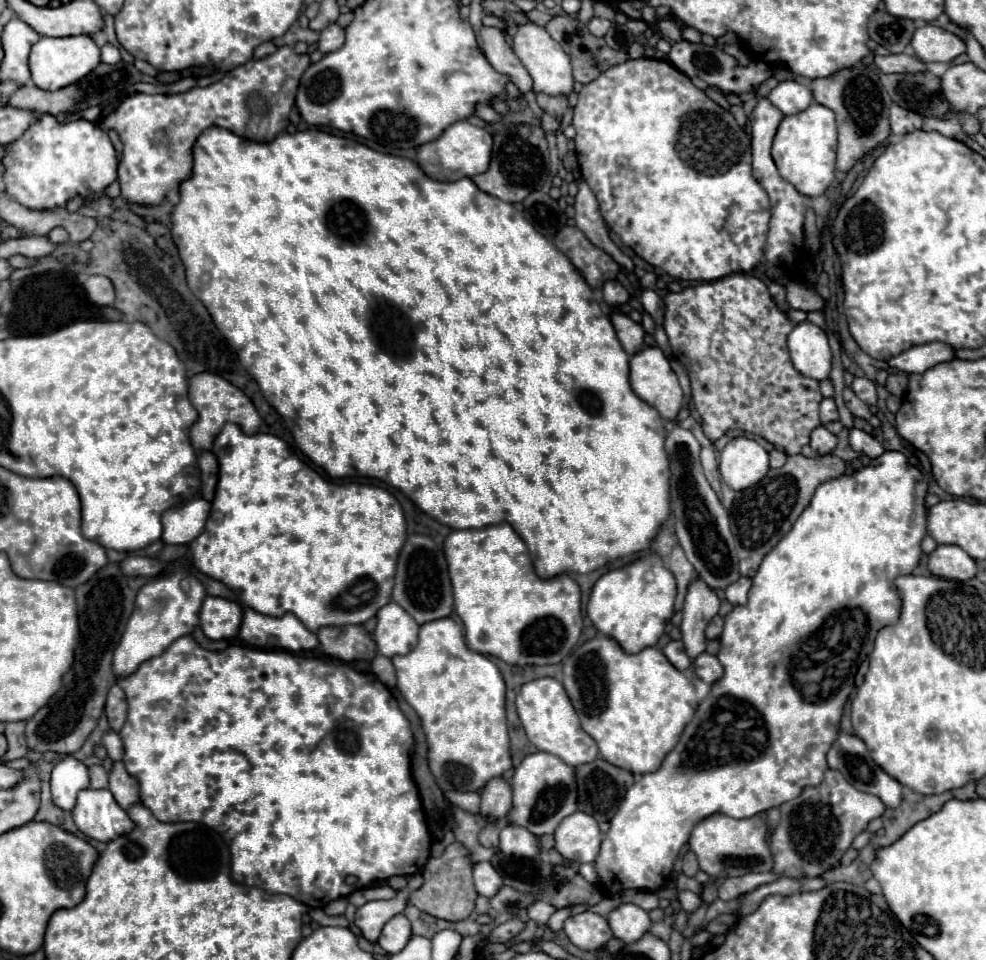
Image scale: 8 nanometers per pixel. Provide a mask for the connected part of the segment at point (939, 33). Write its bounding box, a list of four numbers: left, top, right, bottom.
[911,24,965,62]

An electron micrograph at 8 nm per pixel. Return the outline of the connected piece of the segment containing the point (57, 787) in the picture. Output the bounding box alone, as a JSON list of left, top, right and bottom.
[51,756,89,810]

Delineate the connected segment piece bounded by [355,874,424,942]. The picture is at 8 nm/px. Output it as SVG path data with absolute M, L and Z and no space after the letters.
M413 875L409 877L407 887L397 892L395 898L391 900L375 900L367 902L355 912L355 926L361 930L361 934L369 940L375 942L381 936L383 926L395 916L401 914L407 906L407 899L411 892L420 888L424 880L422 875Z

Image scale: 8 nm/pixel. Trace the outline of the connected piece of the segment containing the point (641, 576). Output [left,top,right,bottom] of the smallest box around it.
[587,554,677,652]

